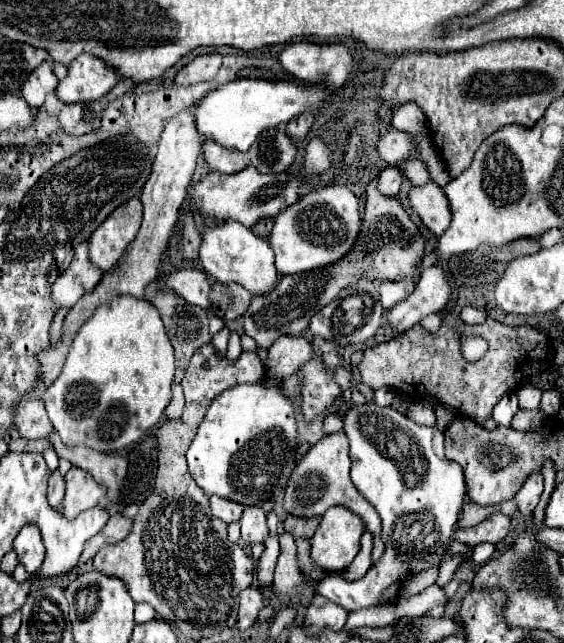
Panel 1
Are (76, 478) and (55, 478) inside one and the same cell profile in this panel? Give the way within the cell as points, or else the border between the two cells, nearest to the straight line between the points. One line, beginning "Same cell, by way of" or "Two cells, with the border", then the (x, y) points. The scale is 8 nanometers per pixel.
Two cells, with the border (59, 510), (61, 509), (65, 493), (66, 484), (64, 481), (64, 477)

